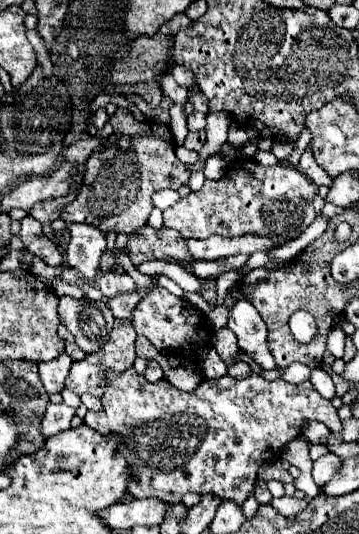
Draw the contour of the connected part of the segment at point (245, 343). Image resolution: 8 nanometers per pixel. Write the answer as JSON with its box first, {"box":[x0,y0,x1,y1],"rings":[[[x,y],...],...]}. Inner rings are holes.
{"box":[227,290,275,370],"rings":[[[245,290],[245,298],[241,298],[235,306],[229,308],[227,328],[235,332],[237,344],[251,356],[261,368],[275,370],[275,358],[267,348],[267,326],[263,318],[257,314],[255,306],[249,302],[249,290]]]}

